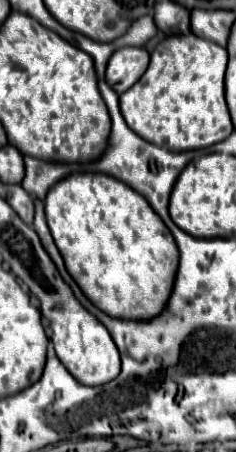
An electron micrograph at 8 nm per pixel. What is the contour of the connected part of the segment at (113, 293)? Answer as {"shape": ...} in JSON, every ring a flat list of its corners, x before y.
{"shape":[[72,173,50,185,44,207,68,273,98,309,134,319,148,319,164,309,178,269,178,247,138,191,110,175]]}

